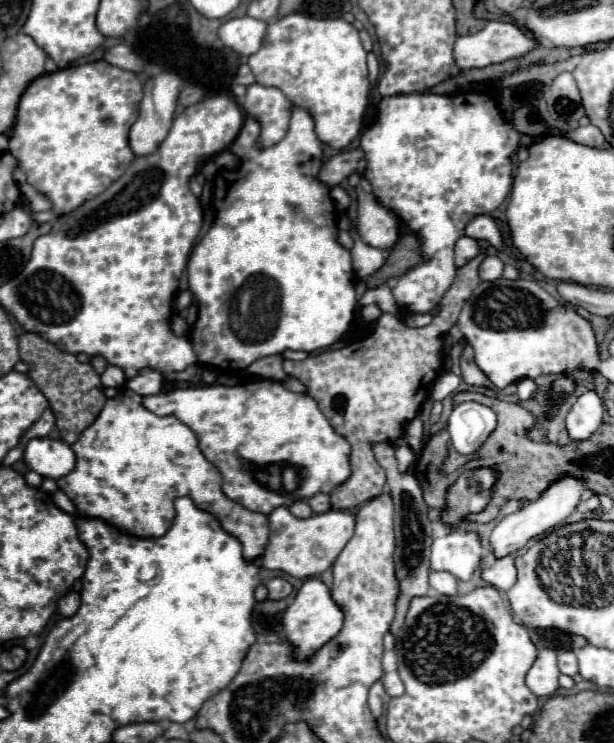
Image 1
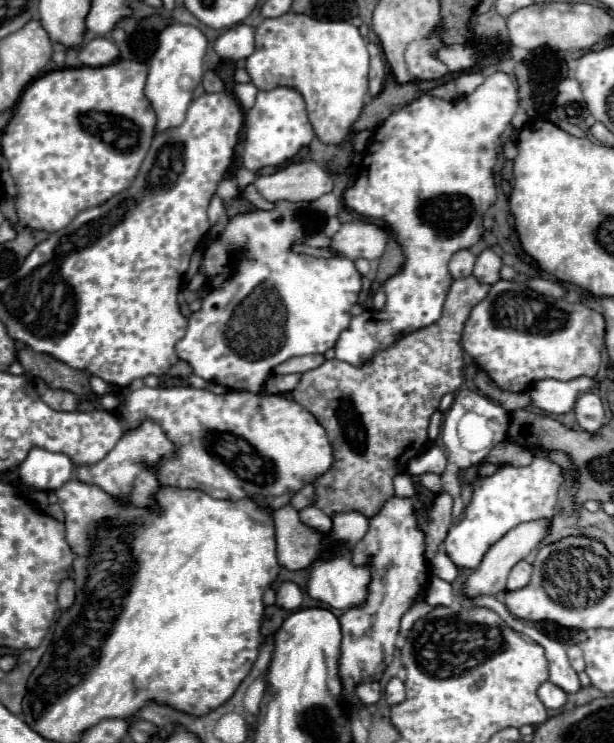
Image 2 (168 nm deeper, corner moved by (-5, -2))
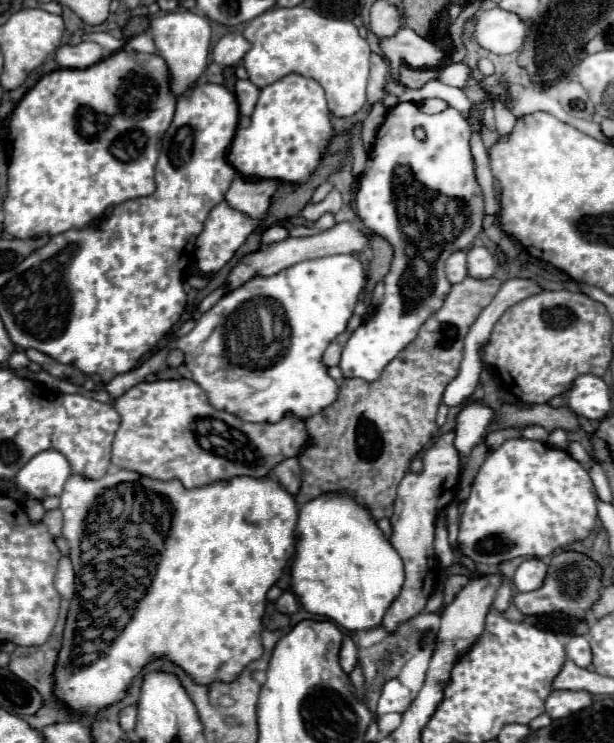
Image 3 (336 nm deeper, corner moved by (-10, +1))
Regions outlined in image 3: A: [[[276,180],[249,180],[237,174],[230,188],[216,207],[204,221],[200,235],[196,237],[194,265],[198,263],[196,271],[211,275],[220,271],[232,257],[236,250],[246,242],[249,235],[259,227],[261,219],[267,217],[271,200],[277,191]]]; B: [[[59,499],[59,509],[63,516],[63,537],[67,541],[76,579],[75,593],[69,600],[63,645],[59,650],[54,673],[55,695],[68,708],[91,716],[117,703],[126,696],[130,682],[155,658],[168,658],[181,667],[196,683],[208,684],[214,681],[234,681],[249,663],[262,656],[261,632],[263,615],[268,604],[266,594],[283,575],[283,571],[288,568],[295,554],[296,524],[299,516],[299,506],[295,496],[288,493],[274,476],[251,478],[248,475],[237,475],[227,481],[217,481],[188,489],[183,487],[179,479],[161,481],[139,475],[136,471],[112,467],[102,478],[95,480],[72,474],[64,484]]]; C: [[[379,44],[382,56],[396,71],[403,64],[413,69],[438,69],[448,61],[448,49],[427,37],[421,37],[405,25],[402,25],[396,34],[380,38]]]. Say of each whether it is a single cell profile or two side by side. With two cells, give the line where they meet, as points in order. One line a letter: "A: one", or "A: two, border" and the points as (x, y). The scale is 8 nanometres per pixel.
A: two, border (222, 200), (243, 214), (260, 220)
B: one
C: one

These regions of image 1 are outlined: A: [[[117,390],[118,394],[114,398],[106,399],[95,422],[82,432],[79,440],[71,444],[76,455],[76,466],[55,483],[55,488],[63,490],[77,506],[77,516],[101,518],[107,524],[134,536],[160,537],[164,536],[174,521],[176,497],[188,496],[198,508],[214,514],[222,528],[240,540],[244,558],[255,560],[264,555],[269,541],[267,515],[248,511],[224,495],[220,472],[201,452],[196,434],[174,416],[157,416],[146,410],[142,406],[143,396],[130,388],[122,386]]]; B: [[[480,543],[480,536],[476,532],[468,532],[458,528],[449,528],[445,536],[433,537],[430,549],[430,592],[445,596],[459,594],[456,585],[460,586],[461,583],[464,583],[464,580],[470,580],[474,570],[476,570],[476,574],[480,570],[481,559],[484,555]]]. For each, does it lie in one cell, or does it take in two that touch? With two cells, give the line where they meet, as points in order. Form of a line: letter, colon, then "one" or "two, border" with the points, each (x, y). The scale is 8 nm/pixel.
A: one
B: two, border (431, 570), (449, 571), (461, 582)

